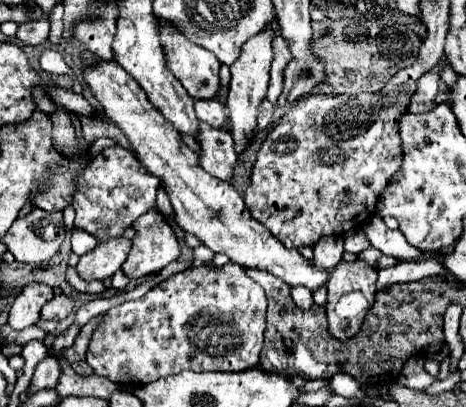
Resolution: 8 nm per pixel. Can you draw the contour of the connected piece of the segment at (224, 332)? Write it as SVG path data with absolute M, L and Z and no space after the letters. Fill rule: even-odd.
M234 262L224 266L192 266L180 274L170 276L146 296L130 302L122 302L104 312L102 322L96 326L86 362L94 368L94 374L110 378L116 384L138 386L148 384L164 376L180 374L182 370L224 370L242 372L258 366L264 328L266 328L266 294L264 290L246 276L246 270Z

